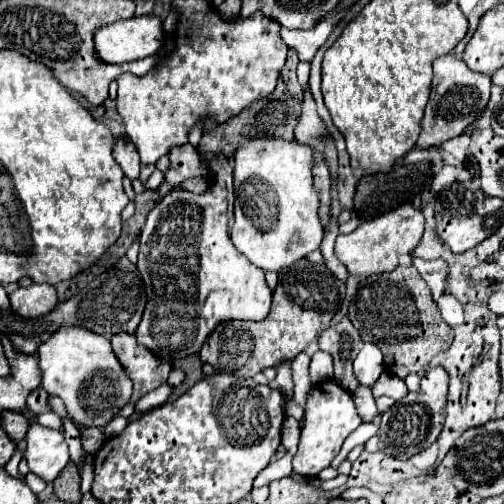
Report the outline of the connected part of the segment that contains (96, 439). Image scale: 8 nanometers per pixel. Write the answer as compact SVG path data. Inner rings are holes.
M87 427L87 429L81 431L81 441L83 441L83 449L85 451L97 453L101 449L101 445L105 443L105 435L97 427Z

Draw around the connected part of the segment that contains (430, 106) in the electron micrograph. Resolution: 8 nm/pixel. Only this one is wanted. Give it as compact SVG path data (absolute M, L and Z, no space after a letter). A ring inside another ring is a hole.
M441 55L433 61L433 83L431 97L425 107L425 115L421 119L421 135L417 139L419 149L439 147L445 141L463 133L467 125L487 107L491 93L491 77L485 73L471 71L463 59L455 59L453 55Z

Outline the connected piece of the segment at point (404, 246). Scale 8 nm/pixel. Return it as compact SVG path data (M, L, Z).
M405 203L395 211L389 211L373 221L361 223L353 233L347 233L347 235L339 233L335 241L335 257L347 267L351 275L369 277L369 275L387 273L399 265L399 259L403 255L413 253L415 245L423 235L423 229L425 229L423 213L413 209L413 205Z

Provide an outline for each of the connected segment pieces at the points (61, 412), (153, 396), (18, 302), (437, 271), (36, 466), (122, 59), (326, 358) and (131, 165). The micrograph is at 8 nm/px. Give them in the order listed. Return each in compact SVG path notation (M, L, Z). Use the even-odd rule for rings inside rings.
M49 395L49 397L47 397L47 403L49 403L51 411L53 411L53 413L57 413L59 417L67 417L67 419L71 419L71 415L67 413L67 409L65 409L65 405L63 405L63 401L61 401L59 397Z
M165 383L163 387L157 387L155 391L147 393L147 395L145 395L143 399L139 399L139 403L135 405L135 413L147 413L147 411L151 411L151 409L163 405L163 403L167 401L167 397L169 397L171 391L173 391L173 389Z
M33 283L29 287L19 287L11 293L11 309L21 317L33 319L45 315L57 305L57 291L49 283Z
M413 259L413 265L417 267L417 271L421 273L421 277L427 281L427 285L431 287L433 299L437 301L439 295L445 291L445 279L447 279L447 263L443 263L441 259L437 261L425 261L425 259Z
M35 421L29 425L25 441L27 449L23 457L29 469L47 483L55 481L59 471L69 463L69 449L63 433L57 429L43 427Z
M153 13L111 23L95 33L95 49L105 63L127 63L155 55L165 43L161 19Z
M317 351L311 357L311 365L309 365L309 375L313 383L323 383L327 379L333 377L333 357L325 351Z
M117 137L115 139L113 155L121 163L121 169L129 179L139 177L139 153L137 153L135 145L129 141L129 137Z

